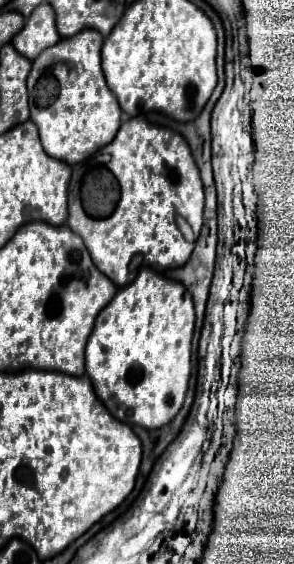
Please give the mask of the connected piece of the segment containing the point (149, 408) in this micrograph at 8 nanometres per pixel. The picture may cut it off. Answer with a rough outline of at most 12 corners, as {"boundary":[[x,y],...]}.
{"boundary":[[142,269],[96,317],[86,375],[158,429],[188,389],[194,305]]}

